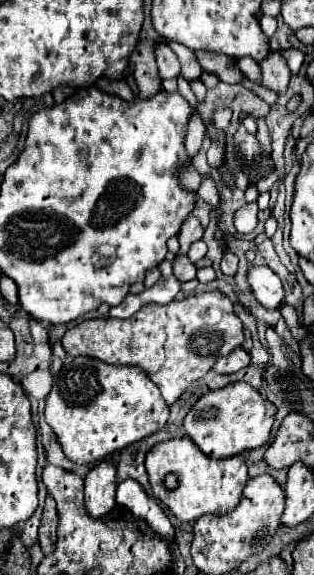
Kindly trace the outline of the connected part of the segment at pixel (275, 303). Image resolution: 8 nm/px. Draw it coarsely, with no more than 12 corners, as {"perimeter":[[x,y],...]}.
{"perimeter":[[268,266],[248,268],[252,296],[264,308],[284,302],[280,278]]}

